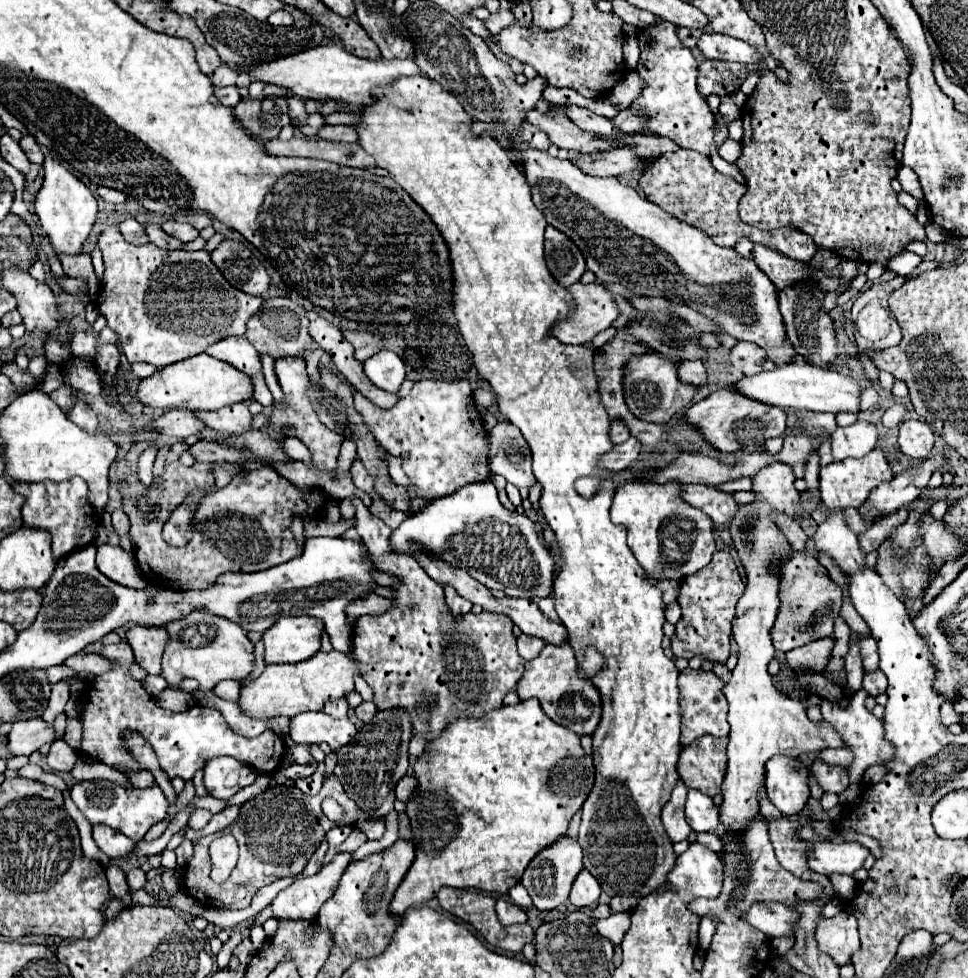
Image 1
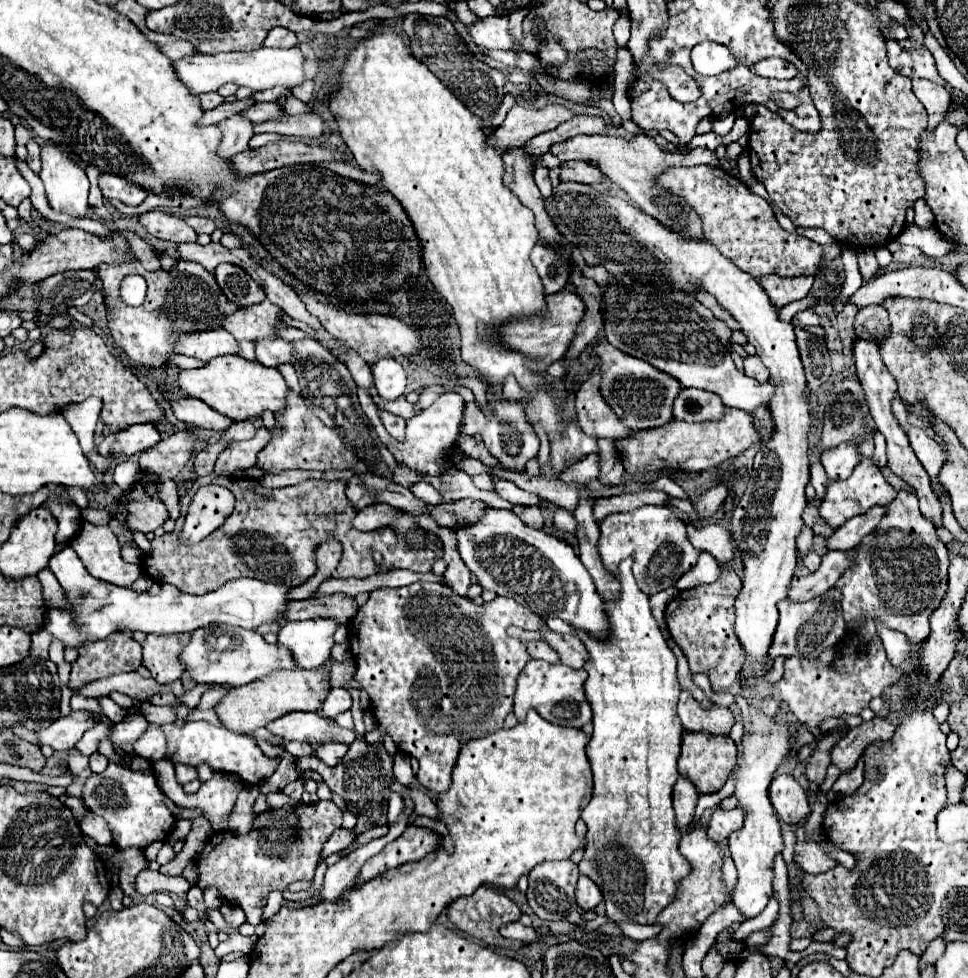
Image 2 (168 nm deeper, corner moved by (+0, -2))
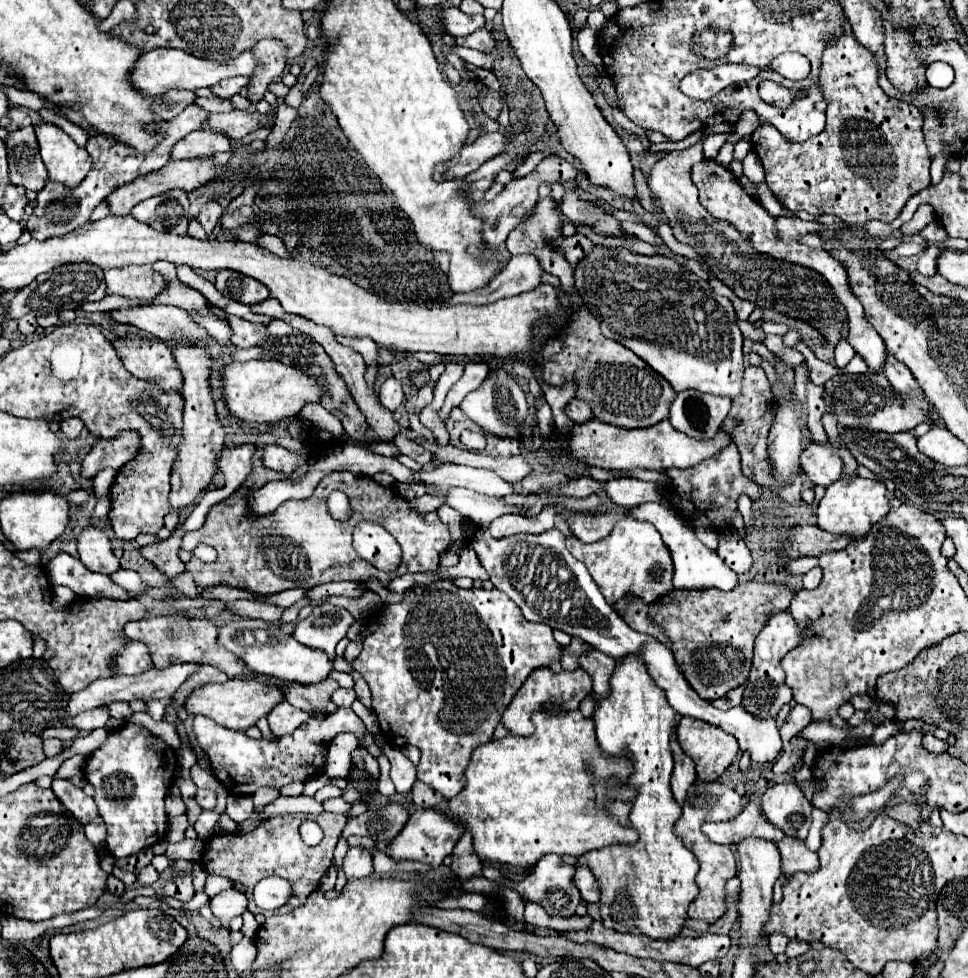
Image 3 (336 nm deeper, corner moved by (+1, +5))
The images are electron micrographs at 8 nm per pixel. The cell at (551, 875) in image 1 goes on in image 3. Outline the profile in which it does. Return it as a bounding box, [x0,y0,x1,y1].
[503,855,581,917]

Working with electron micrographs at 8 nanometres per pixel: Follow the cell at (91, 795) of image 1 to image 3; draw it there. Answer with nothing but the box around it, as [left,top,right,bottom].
[85,723,177,859]

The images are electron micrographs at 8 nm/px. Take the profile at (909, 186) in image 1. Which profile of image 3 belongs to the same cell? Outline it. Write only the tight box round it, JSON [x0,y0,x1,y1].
[901,205,935,235]

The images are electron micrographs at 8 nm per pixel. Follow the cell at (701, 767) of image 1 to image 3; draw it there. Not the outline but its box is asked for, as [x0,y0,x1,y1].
[677,717,739,781]

